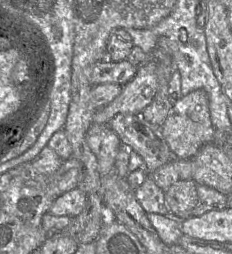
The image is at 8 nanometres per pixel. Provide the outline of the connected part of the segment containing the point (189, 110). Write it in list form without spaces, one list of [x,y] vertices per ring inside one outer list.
[[[195,90],[173,103],[162,125],[163,135],[175,158],[193,158],[202,146],[213,142],[209,98],[204,90]]]

